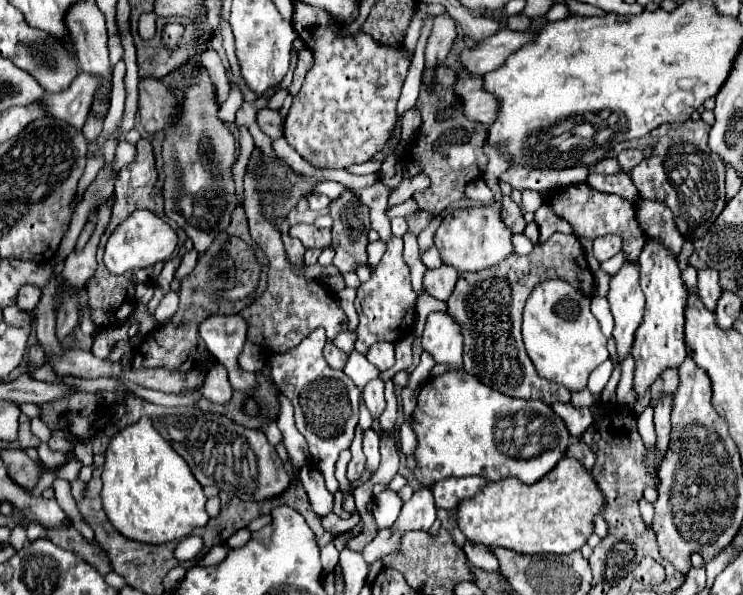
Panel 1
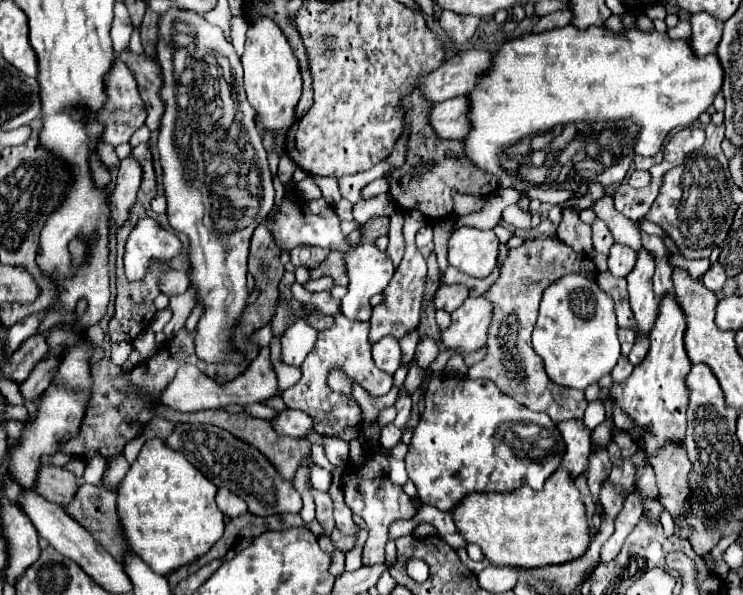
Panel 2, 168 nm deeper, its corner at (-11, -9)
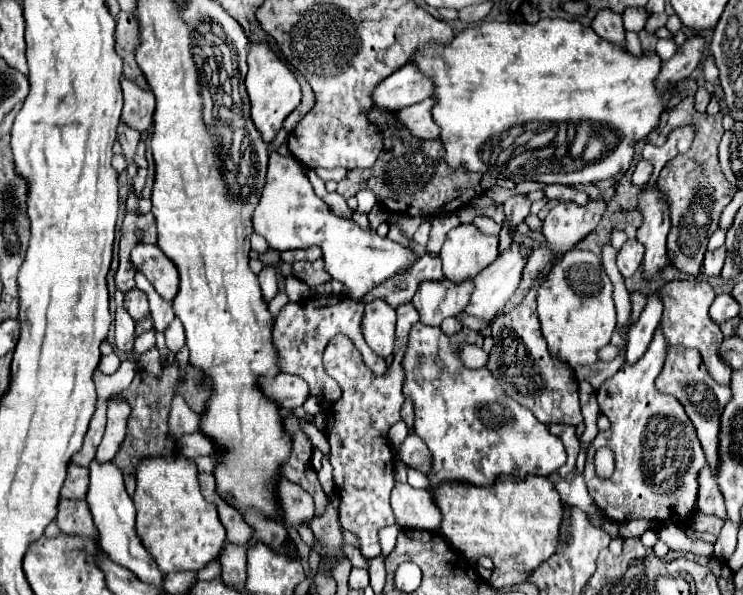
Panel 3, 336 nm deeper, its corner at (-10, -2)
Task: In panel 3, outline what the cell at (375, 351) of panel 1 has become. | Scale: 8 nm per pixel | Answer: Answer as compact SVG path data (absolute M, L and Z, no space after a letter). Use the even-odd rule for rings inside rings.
M374 299L364 305L362 333L370 349L382 357L390 357L394 349L396 311L384 299Z

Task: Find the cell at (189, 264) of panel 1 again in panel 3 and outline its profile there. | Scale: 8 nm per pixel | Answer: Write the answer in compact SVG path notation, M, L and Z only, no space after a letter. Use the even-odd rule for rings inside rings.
M174 319L164 335L166 335L166 347L172 353L178 353L184 347L184 327L182 327L180 319Z

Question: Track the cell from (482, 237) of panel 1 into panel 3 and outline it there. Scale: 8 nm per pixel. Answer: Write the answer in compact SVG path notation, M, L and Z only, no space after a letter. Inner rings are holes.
M458 225L446 235L440 251L444 277L452 283L474 279L498 257L498 237L480 233L474 225Z

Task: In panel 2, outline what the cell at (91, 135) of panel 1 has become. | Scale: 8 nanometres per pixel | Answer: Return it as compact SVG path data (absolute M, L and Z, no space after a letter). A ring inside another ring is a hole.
M99 144L99 146L97 146L97 150L99 150L101 160L103 160L109 168L113 168L113 166L117 166L117 164L119 164L119 158L117 158L117 154L115 154L115 148L113 148L113 146L109 146L109 144Z

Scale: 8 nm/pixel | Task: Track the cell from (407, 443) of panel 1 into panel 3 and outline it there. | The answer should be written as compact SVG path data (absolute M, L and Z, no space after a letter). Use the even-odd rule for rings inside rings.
M412 303L400 305L396 309L396 345L392 355L392 365L388 365L386 375L374 375L358 355L358 349L346 339L346 335L336 335L324 351L324 369L338 381L342 397L332 405L326 417L326 437L330 443L330 463L334 467L334 485L340 499L340 523L346 531L360 539L360 553L364 559L374 559L380 555L378 529L394 525L394 513L390 507L390 491L394 487L394 449L386 440L388 429L400 421L400 407L404 403L402 383L404 369L400 361L406 351L408 333L414 323L418 323L418 311Z

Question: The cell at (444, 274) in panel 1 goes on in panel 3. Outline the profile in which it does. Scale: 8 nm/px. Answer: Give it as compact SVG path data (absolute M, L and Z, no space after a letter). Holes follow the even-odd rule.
M446 279L424 281L420 283L412 299L412 305L420 313L420 323L440 325L446 317L456 317L458 313L464 311L472 291L474 291L472 281L464 281L462 285L454 285Z

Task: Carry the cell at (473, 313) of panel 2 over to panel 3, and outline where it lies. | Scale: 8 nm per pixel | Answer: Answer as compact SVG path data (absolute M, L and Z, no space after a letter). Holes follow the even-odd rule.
M512 243L508 251L474 277L476 289L466 313L482 319L494 317L506 305L506 299L510 299L516 291L524 265L526 257L520 251L520 243Z

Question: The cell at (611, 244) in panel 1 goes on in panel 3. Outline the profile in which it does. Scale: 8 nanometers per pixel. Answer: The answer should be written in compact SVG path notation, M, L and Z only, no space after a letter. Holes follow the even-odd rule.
M626 241L624 247L618 253L618 269L624 277L632 277L638 267L642 265L642 255L644 255L644 247L638 241Z

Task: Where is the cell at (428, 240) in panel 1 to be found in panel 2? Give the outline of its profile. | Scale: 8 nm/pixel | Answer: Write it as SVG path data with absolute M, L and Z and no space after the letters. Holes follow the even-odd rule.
M455 194L453 198L453 216L461 216L461 214L473 214L483 210L485 206L485 198L483 196L469 196L469 194Z

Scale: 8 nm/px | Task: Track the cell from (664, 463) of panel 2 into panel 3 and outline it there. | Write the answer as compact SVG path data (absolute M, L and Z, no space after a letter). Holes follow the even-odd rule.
M704 467L698 477L700 491L698 491L698 511L706 515L716 515L720 519L726 519L726 505L720 493L720 487L710 471L710 467Z

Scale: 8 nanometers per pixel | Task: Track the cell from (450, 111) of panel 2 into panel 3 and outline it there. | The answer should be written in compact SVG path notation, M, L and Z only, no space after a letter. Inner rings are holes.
M426 99L422 103L396 111L396 119L410 131L410 135L418 139L436 139L438 125L432 119L432 107L434 107L434 99Z

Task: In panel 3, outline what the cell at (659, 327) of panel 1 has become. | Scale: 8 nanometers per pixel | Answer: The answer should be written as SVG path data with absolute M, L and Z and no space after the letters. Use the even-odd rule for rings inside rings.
M658 327L646 355L634 365L622 365L598 391L600 411L612 425L590 443L582 477L598 509L616 523L650 519L684 525L696 513L698 473L706 465L706 457L680 401L654 387L654 379L662 371L666 347L668 343ZM600 447L610 447L616 453L616 471L608 481L598 479L594 473L594 453Z

